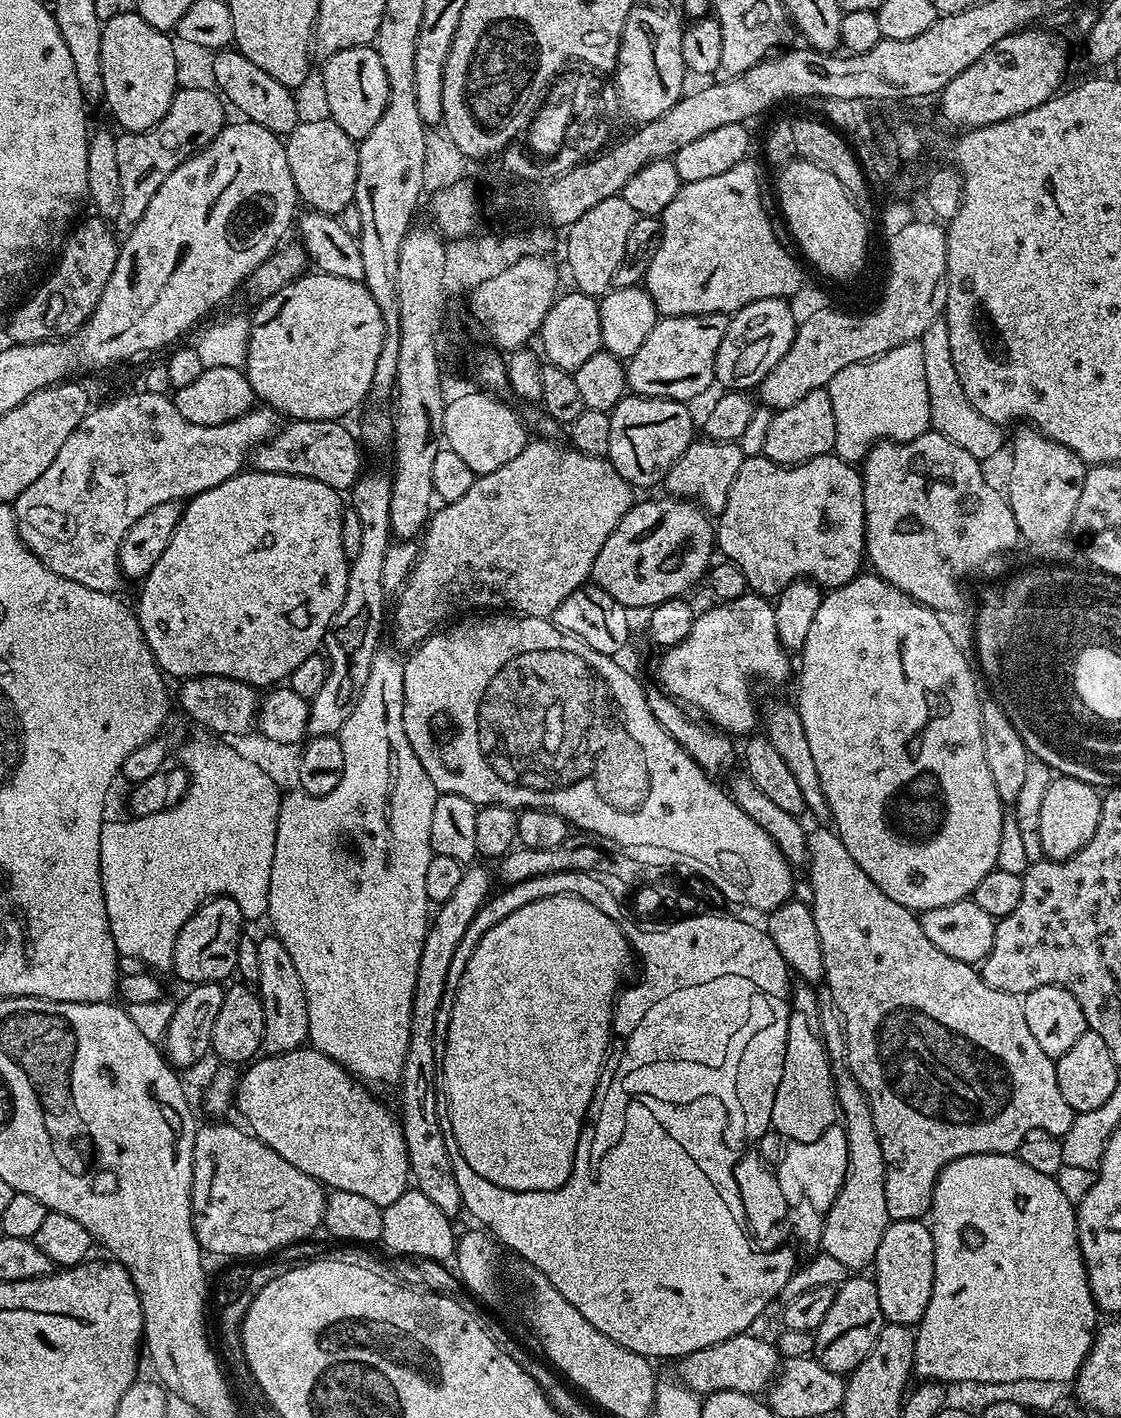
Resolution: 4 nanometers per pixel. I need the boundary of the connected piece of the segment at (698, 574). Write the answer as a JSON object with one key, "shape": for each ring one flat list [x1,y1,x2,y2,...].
{"shape":[[663,498,664,500,644,500,633,503,632,508,618,522,618,526,606,538,606,546,598,550,598,558,594,558,591,583,596,584,614,602,622,602,629,610,644,608,651,610,656,605,683,597,696,583,705,579,706,573,713,563,712,552,717,551,716,530,709,513,701,505,679,498]]}

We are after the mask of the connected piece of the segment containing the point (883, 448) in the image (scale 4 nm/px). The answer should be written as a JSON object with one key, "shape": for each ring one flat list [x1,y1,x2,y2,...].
{"shape":[[933,430,923,432,918,438,913,440,908,440,905,444,897,444,895,440,881,440,880,443,872,445,872,449,868,452,868,455,864,457,862,461,862,475,864,477,864,547,866,549,866,560,867,563,872,563,871,571,877,576,881,576,883,580,890,586,894,586,898,590,902,590,911,600,915,600,918,604,925,604,926,607,932,609,934,612,941,614,947,614,947,612,952,612,955,608,960,608,964,604,964,596,960,593,960,580,964,580,968,575,971,574,975,568,980,568,983,566,987,560,992,560,995,558,999,552,1008,552,1012,547,1015,546,1016,540,1021,539,1020,531,1018,530,1018,522,1014,522,1014,514,1010,510,1008,505,1008,497,996,484,988,481,982,476,982,470,980,469,980,461,976,460,966,450,962,450,962,447,955,445,954,442,947,440,943,434]]}

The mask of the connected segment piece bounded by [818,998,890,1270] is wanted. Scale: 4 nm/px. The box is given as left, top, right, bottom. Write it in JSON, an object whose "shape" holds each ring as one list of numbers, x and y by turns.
{"shape":[[831,998,825,999,825,1004,820,1008,818,1031,823,1039,824,1049,828,1052,828,1061,832,1063,836,1103,849,1146,849,1164,845,1172,844,1184,823,1222,819,1247,826,1254,830,1254,830,1258,842,1262,842,1266,846,1266,849,1270,864,1270,867,1264,869,1267,875,1261,878,1242,882,1242,882,1234,890,1223,886,1210,882,1146,878,1142,878,1130,874,1130,874,1118,866,1094,862,1086,858,1086,852,1071,848,1069,848,1046,844,1042,844,1022,840,1018,836,1003]]}

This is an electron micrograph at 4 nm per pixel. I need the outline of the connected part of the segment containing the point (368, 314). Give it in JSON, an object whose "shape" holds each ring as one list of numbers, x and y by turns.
{"shape":[[312,270,259,301,258,307,250,316,248,357,242,369,257,401,292,420,340,420,369,399,384,323,382,310,364,283]]}

